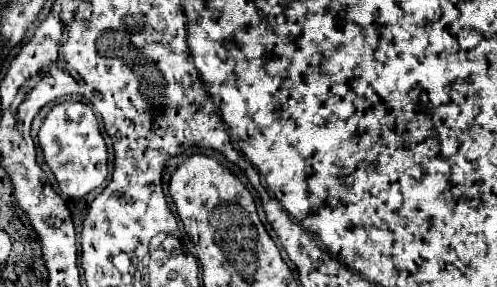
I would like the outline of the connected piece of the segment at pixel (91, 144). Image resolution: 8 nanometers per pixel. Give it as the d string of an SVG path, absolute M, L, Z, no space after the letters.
M82 102L56 104L48 112L38 132L38 138L40 138L44 160L54 172L60 190L68 198L82 198L104 184L108 176L108 148L100 134L100 122L90 106Z

